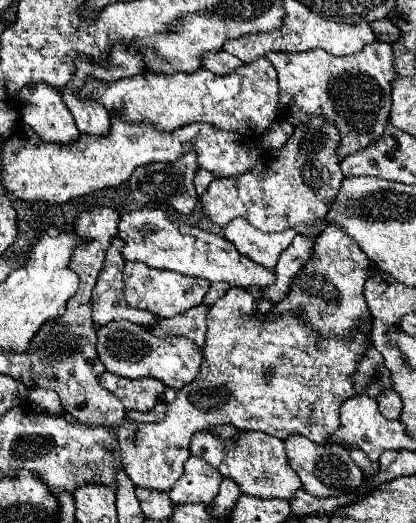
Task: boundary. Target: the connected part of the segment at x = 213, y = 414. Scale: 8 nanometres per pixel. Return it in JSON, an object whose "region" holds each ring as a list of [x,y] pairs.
{"region":[[[231,287],[231,289],[225,293],[225,297],[217,299],[217,301],[211,305],[211,309],[209,309],[209,319],[207,319],[207,327],[209,327],[209,329],[207,329],[207,343],[205,343],[205,349],[203,349],[205,361],[201,363],[201,371],[199,371],[199,375],[197,375],[195,381],[187,383],[185,387],[181,387],[181,389],[177,391],[175,401],[169,403],[165,421],[161,421],[161,423],[157,423],[157,425],[155,425],[155,423],[149,425],[149,423],[129,423],[129,421],[125,419],[125,421],[121,423],[121,427],[117,429],[122,465],[127,475],[131,477],[131,481],[133,481],[135,485],[139,485],[139,487],[153,487],[153,489],[159,489],[159,491],[169,491],[169,487],[181,477],[185,459],[189,457],[189,443],[191,443],[193,433],[203,431],[203,429],[209,429],[209,427],[215,427],[215,425],[233,425],[233,427],[237,427],[239,431],[251,431],[251,429],[255,429],[255,431],[269,433],[269,435],[273,435],[273,437],[277,437],[277,439],[287,439],[289,435],[303,435],[303,437],[311,439],[313,443],[325,445],[325,439],[327,439],[333,431],[337,431],[337,425],[339,425],[339,407],[341,407],[341,403],[343,403],[345,399],[349,399],[349,397],[355,395],[355,387],[353,387],[351,375],[353,375],[355,369],[357,369],[357,361],[359,361],[361,357],[365,357],[367,343],[369,343],[369,341],[365,341],[365,337],[367,337],[367,333],[371,331],[371,321],[361,323],[361,325],[353,331],[353,335],[351,335],[349,339],[339,337],[339,335],[319,335],[319,333],[315,333],[311,327],[307,327],[307,321],[303,321],[297,311],[285,311],[283,315],[273,317],[271,321],[265,319],[265,315],[257,311],[257,307],[255,307],[255,297],[253,297],[249,291],[245,291],[245,289],[241,289],[241,287]]]}

